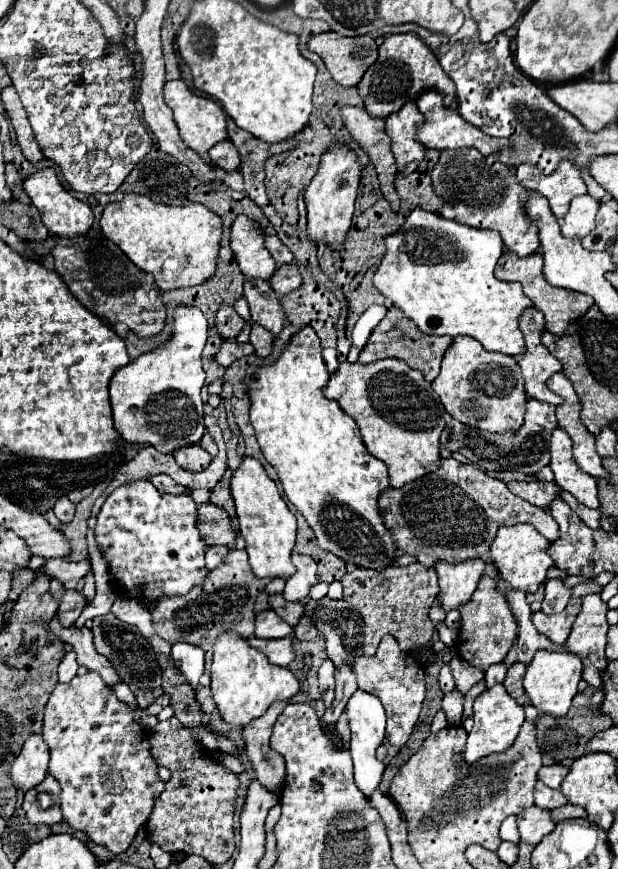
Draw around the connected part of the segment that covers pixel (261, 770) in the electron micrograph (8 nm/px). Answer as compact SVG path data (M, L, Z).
M277 701L271 709L267 709L267 713L263 713L263 717L257 717L243 729L245 755L257 773L257 781L269 791L279 789L285 781L285 759L269 749L269 737L287 703L289 701Z

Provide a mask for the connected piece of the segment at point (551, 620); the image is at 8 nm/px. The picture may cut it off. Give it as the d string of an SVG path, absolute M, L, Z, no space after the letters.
M571 597L569 605L563 613L557 613L557 615L545 615L541 611L533 613L533 625L539 629L539 633L547 635L553 643L565 645L565 641L571 633L573 621L581 611L581 603L583 603L581 597Z

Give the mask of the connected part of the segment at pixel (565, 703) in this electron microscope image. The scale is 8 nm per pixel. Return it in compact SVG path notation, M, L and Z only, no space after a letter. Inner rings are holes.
M539 651L535 653L533 661L527 665L527 675L525 675L525 693L531 699L531 705L541 711L549 713L553 717L563 717L569 707L573 697L577 695L577 683L581 681L581 659L569 651Z

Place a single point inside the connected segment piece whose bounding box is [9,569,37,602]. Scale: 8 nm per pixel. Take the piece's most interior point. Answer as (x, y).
(20, 580)

